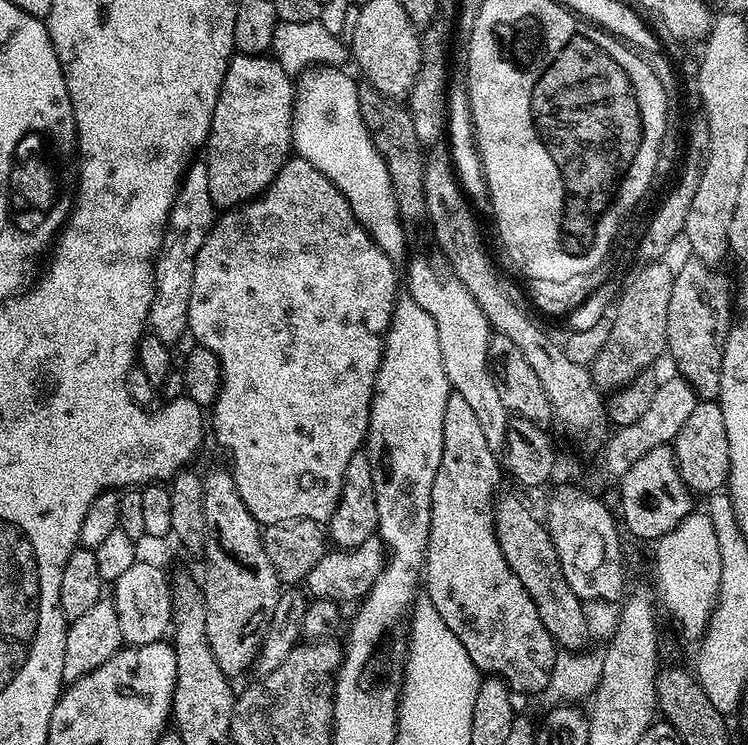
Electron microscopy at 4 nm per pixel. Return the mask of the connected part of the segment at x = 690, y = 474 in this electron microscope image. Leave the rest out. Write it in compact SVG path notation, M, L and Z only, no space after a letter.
M700 400L690 413L690 418L683 423L675 441L676 465L680 471L680 481L693 494L711 494L721 491L728 483L730 470L730 442L726 442L726 418L722 418L722 410L716 400Z

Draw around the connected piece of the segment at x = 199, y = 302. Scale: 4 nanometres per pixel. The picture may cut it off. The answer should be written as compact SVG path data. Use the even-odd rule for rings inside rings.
M293 155L284 161L284 165L278 170L278 174L270 182L270 186L265 192L260 193L255 200L249 200L246 204L225 211L212 225L207 238L202 242L201 249L198 250L194 260L193 282L191 283L190 298L188 299L187 331L190 336L192 332L193 338L196 339L193 341L197 345L211 350L216 356L216 361L220 364L220 391L216 393L216 402L210 408L210 428L211 431L212 428L216 431L217 442L232 455L230 471L232 477L236 479L236 489L242 498L242 502L246 502L246 510L250 510L250 514L260 525L267 526L274 522L286 522L294 518L306 518L307 520L321 522L327 522L332 519L342 494L342 482L346 474L346 466L350 466L350 458L354 458L354 454L361 451L368 434L368 419L372 409L372 391L376 388L376 372L380 369L380 358L384 355L384 334L388 331L388 324L392 321L392 312L396 308L398 299L398 293L396 293L396 268L397 265L375 244L372 240L372 235L358 222L354 210L350 210L350 202L346 202L346 198L338 190L338 186L334 186L334 182L330 182L330 178L326 178L326 174L322 174L322 170L318 170L310 162L306 162L301 156L297 155ZM318 328L328 328L328 352L318 352Z

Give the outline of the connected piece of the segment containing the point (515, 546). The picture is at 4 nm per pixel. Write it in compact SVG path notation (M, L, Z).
M501 491L492 506L492 521L498 546L502 550L502 558L506 558L518 582L522 582L526 594L530 594L538 610L538 618L542 618L542 626L546 626L553 641L561 649L583 649L587 645L584 643L588 640L588 616L584 613L585 605L576 597L574 590L570 590L570 582L566 582L566 574L562 574L558 550L541 517L539 520L518 497Z

